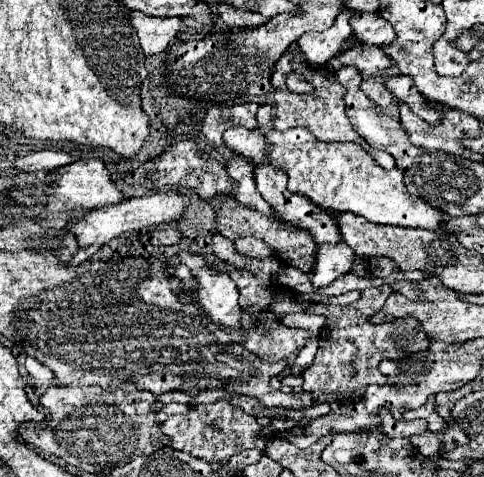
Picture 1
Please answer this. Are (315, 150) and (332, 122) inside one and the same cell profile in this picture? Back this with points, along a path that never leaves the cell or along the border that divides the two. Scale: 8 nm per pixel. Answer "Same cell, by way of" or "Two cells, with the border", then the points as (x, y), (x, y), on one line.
Two cells, with the border (272, 126), (276, 130), (281, 131), (295, 127), (307, 128), (322, 142), (355, 142), (360, 144), (382, 168), (393, 170), (397, 167)

